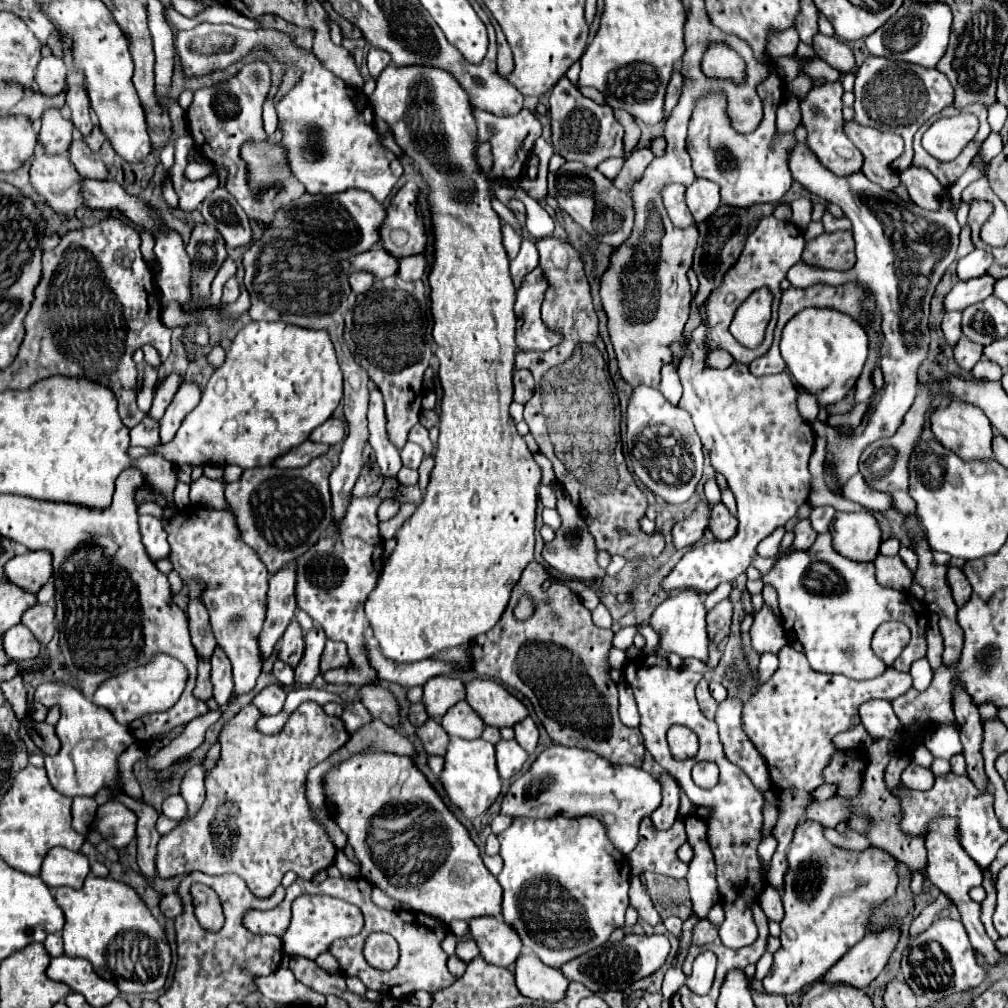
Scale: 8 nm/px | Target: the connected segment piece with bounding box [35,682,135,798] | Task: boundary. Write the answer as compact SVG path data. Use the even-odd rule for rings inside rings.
M43 684L35 690L35 700L41 704L53 704L61 712L59 722L55 724L61 750L59 754L45 758L45 770L51 786L71 798L80 794L95 796L101 786L117 786L117 758L135 742L129 728L119 724L107 708L87 700L83 692L71 684Z

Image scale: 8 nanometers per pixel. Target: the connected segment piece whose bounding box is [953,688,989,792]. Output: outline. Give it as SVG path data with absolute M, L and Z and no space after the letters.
M955 690L955 716L961 724L961 744L963 744L963 756L967 764L967 774L973 780L973 784L979 788L979 792L987 792L989 778L983 770L983 754L981 754L981 742L983 742L983 720L977 712L977 708L969 702L965 690Z

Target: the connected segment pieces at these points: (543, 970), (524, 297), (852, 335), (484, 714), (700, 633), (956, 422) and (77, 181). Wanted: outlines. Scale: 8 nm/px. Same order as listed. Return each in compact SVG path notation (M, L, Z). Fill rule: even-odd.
M523 954L515 962L515 980L523 996L543 1002L559 1002L567 992L569 980L557 968L547 968L537 956Z
M535 268L525 276L521 290L517 292L515 314L517 314L517 346L519 350L549 350L561 342L561 334L549 330L539 314L545 298L547 278L541 268Z
M805 308L785 324L781 336L781 354L787 362L787 370L801 388L817 396L817 418L824 423L827 423L827 404L841 400L861 376L867 350L863 326L853 316L833 308Z
M477 678L467 682L467 702L487 726L495 728L513 728L519 720L529 716L527 706L495 680Z
M685 590L677 596L669 596L649 618L649 626L659 634L659 646L655 648L655 656L667 658L669 654L693 656L701 662L707 660L707 626L705 626L705 606L697 592Z
M949 404L947 408L939 408L931 414L931 430L933 436L945 446L951 448L951 452L959 454L961 460L991 460L991 440L993 440L993 428L987 416L981 408L971 404Z
M37 156L29 170L29 180L35 188L35 192L45 200L45 206L53 208L61 214L73 214L77 208L83 208L83 196L81 196L81 176L75 172L73 164L65 156Z

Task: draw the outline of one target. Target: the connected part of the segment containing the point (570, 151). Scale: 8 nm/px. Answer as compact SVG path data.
M561 78L549 98L553 150L565 160L579 160L589 168L597 168L599 162L623 156L623 126L615 120L609 106L599 106L591 98L585 98L567 78Z

